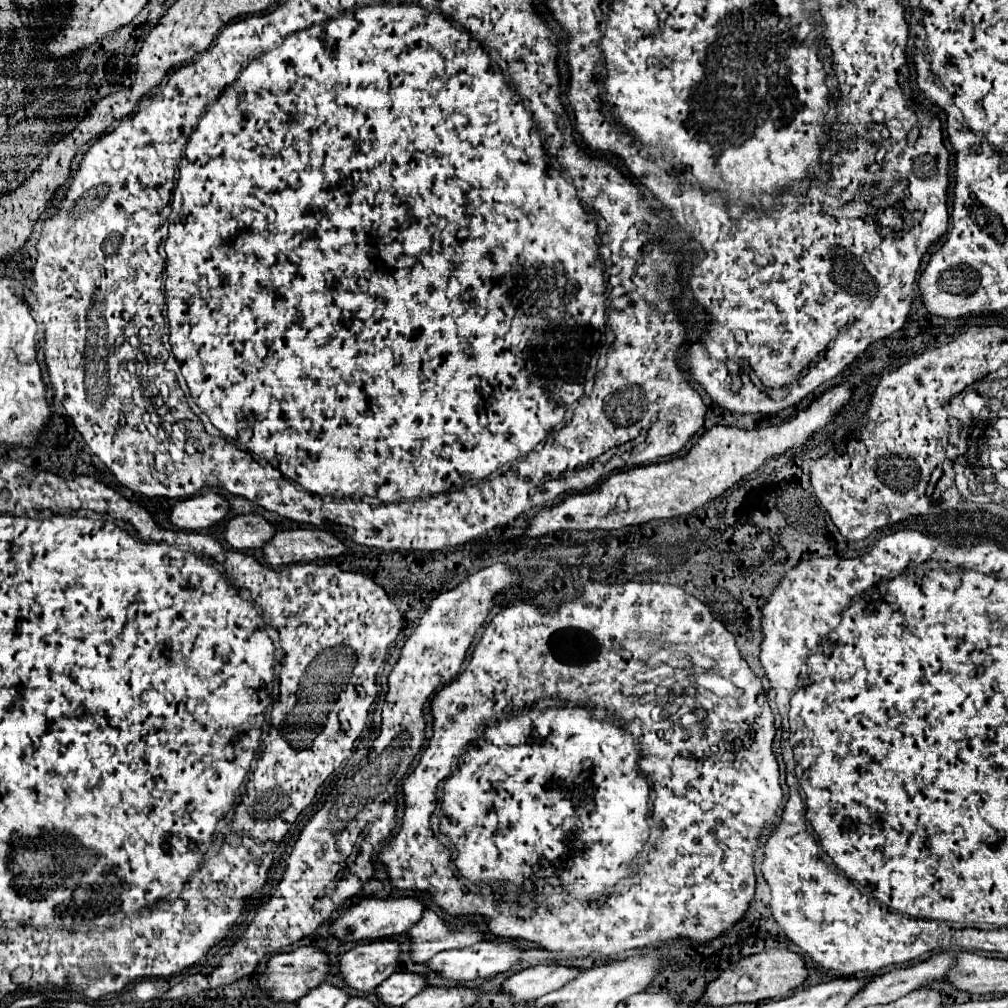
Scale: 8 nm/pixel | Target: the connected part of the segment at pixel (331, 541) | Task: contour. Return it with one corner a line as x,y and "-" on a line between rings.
288,529
288,531
278,531
272,537
272,541
264,547
264,561
270,567
282,567
290,563
338,557
344,551
346,545
330,531

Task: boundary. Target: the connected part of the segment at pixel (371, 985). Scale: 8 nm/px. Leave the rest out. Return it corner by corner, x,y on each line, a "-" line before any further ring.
400,941
360,943
342,955
340,973
346,985
368,993
396,971
400,957

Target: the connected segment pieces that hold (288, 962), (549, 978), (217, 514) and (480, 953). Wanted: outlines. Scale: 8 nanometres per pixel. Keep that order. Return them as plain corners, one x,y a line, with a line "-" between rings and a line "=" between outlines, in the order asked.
298,947
290,953
278,953
268,961
268,969
260,979
260,985
270,991
278,1001
298,1001
298,997
308,995
312,989
320,987
330,975
330,955
318,947
=
548,963
548,965
532,965
526,967
512,977
508,977
502,987
506,993
512,995
512,1001
530,1001
536,997
542,997
550,991
556,991
576,979
584,969
580,967
566,967
558,963
=
214,491
192,495
172,507
170,521
184,531
200,531
220,523
230,511
226,497
=
484,941
480,945
472,945
472,947
464,947
464,949
450,949
450,951
442,951
438,955
434,955
428,965
442,973
442,977
452,979
456,983
460,981
470,981
470,979
478,979
478,977
494,977
500,973
510,973
514,967
518,967
522,961
520,957
526,953
528,949
524,949
518,941

